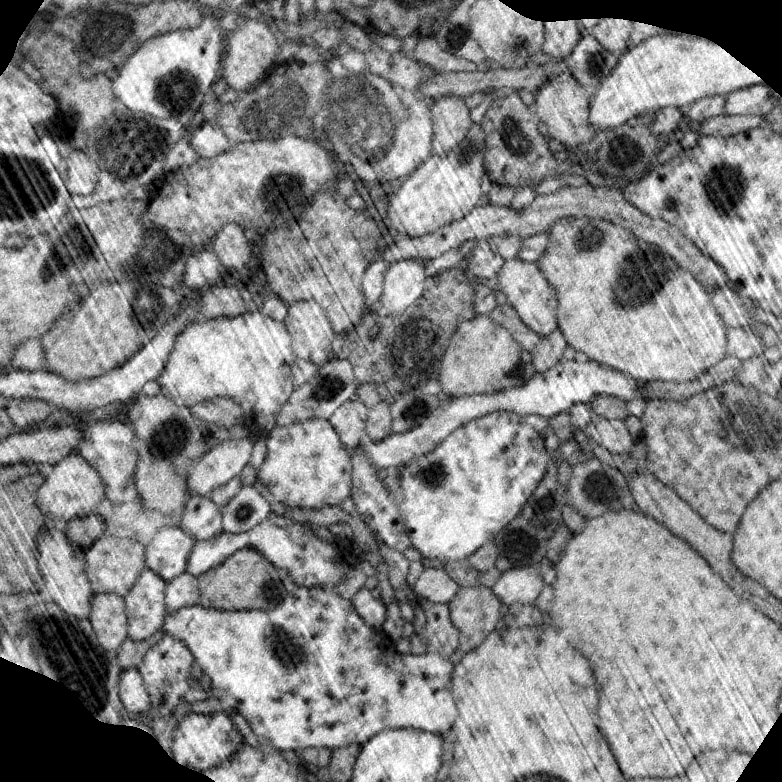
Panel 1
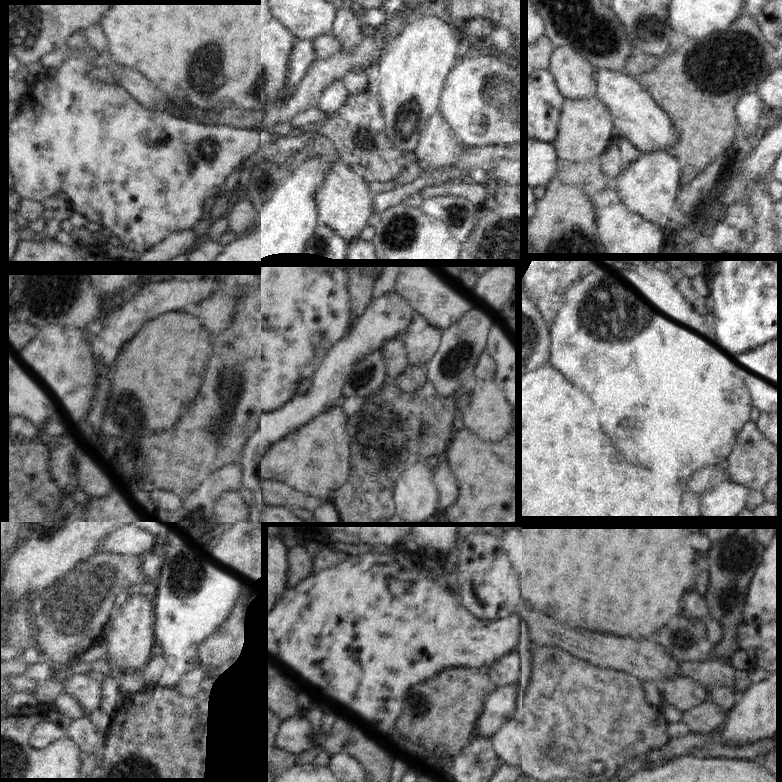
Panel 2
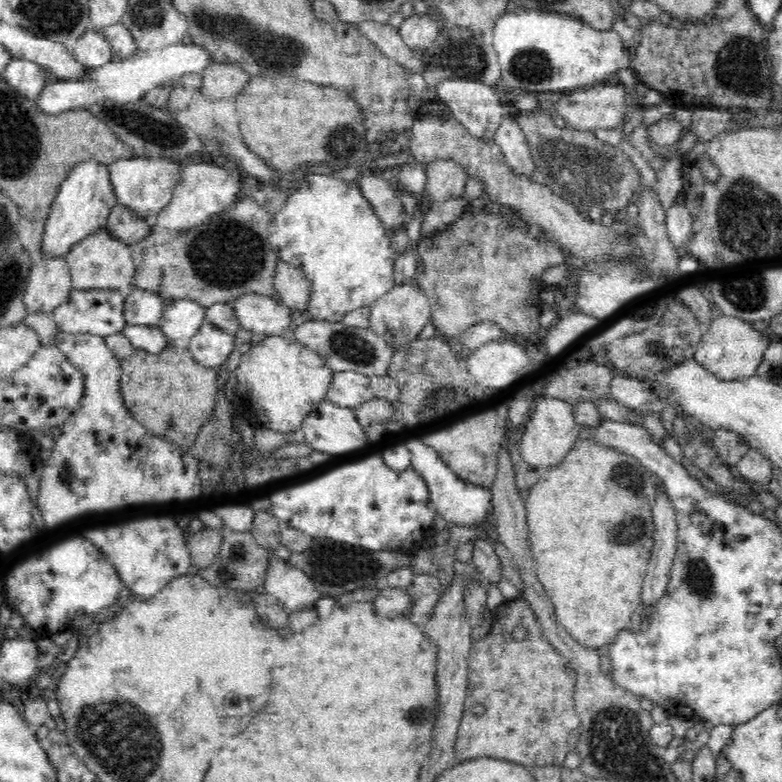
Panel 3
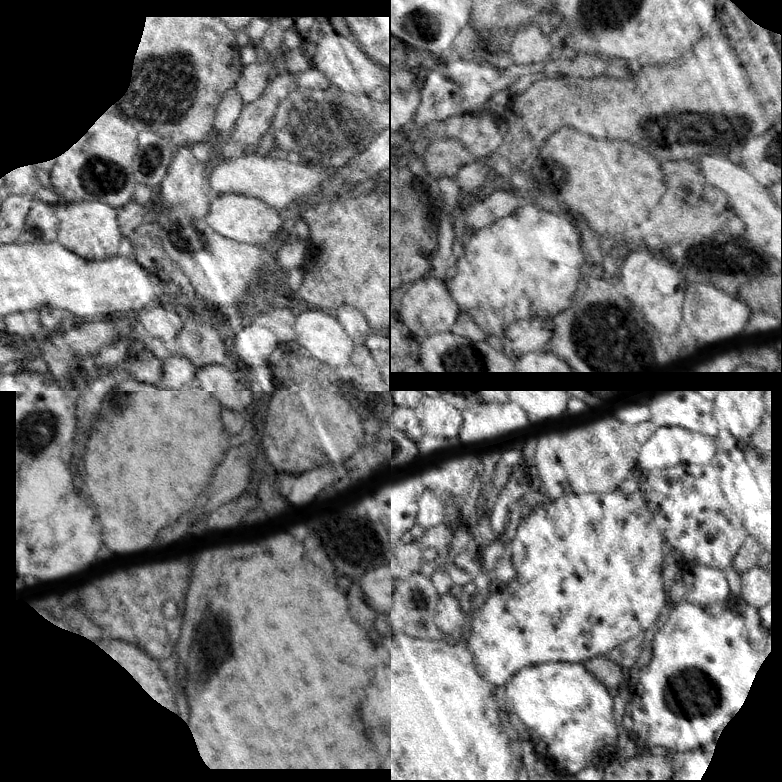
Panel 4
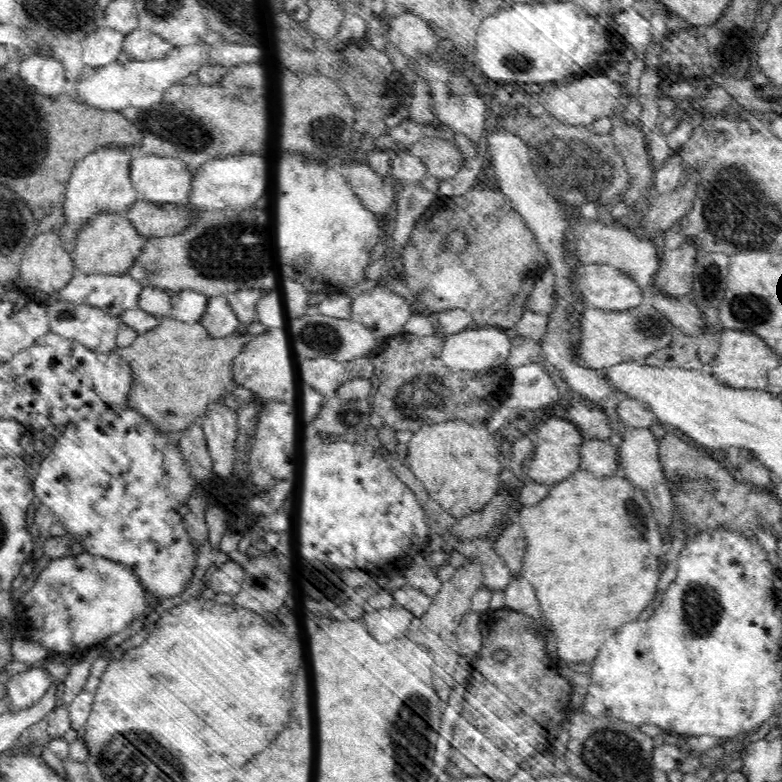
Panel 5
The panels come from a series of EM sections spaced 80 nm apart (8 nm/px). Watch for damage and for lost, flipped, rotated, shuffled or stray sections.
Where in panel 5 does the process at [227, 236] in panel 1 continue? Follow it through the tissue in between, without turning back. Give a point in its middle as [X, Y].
[442, 158]

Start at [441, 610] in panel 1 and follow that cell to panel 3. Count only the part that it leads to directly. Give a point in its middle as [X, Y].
[204, 548]

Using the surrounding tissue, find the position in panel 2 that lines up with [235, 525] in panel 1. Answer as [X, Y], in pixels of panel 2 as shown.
[479, 751]

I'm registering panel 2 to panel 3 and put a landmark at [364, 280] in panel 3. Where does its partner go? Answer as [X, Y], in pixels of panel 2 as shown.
[14, 387]

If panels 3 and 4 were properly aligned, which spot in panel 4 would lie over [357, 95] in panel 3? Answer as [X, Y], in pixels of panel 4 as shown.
[564, 131]

